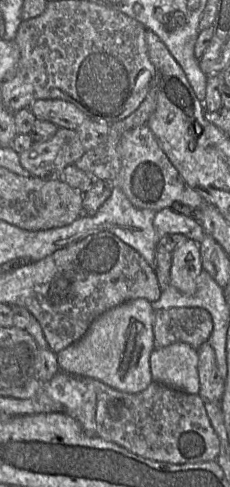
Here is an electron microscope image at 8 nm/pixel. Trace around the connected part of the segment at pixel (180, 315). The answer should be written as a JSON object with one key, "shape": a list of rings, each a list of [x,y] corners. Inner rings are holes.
{"shape":[[[174,307],[154,311],[154,348],[184,342],[198,349],[207,342],[213,329],[213,319],[204,309]]]}

